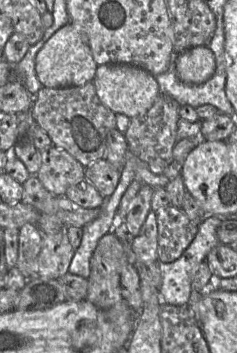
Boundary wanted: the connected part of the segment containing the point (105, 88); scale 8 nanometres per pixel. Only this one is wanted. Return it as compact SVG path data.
M101 64L97 66L93 79L97 95L113 112L130 118L145 114L160 94L156 78L147 70L130 64Z

